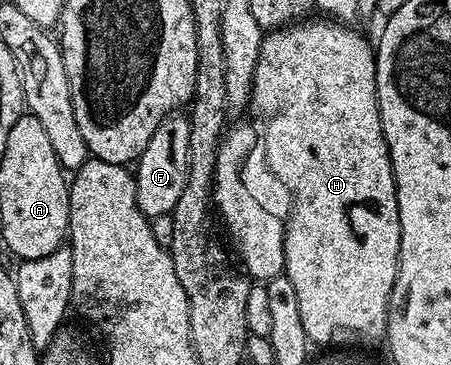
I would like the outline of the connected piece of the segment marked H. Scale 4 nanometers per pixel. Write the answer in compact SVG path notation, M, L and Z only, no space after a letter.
M305 18L295 24L289 24L286 28L277 28L269 31L264 37L260 53L258 54L258 66L254 70L254 82L252 83L252 102L251 107L265 108L268 112L276 112L268 120L268 129L262 132L262 147L264 149L264 157L268 160L270 170L292 191L294 203L292 210L288 214L288 219L284 226L284 270L283 275L290 278L290 283L294 285L294 295L298 298L298 314L302 317L302 330L306 330L309 341L313 345L316 344L340 344L336 346L344 346L347 340L376 340L385 335L388 327L388 299L392 296L392 287L396 281L396 271L400 265L400 219L398 218L398 198L396 197L396 183L394 182L394 170L390 162L390 154L386 146L386 138L382 134L382 122L378 114L378 98L376 97L376 54L373 45L368 45L368 40L363 36L363 31L357 30L355 27L339 23L331 18L319 18L320 20L312 20L313 18Z

